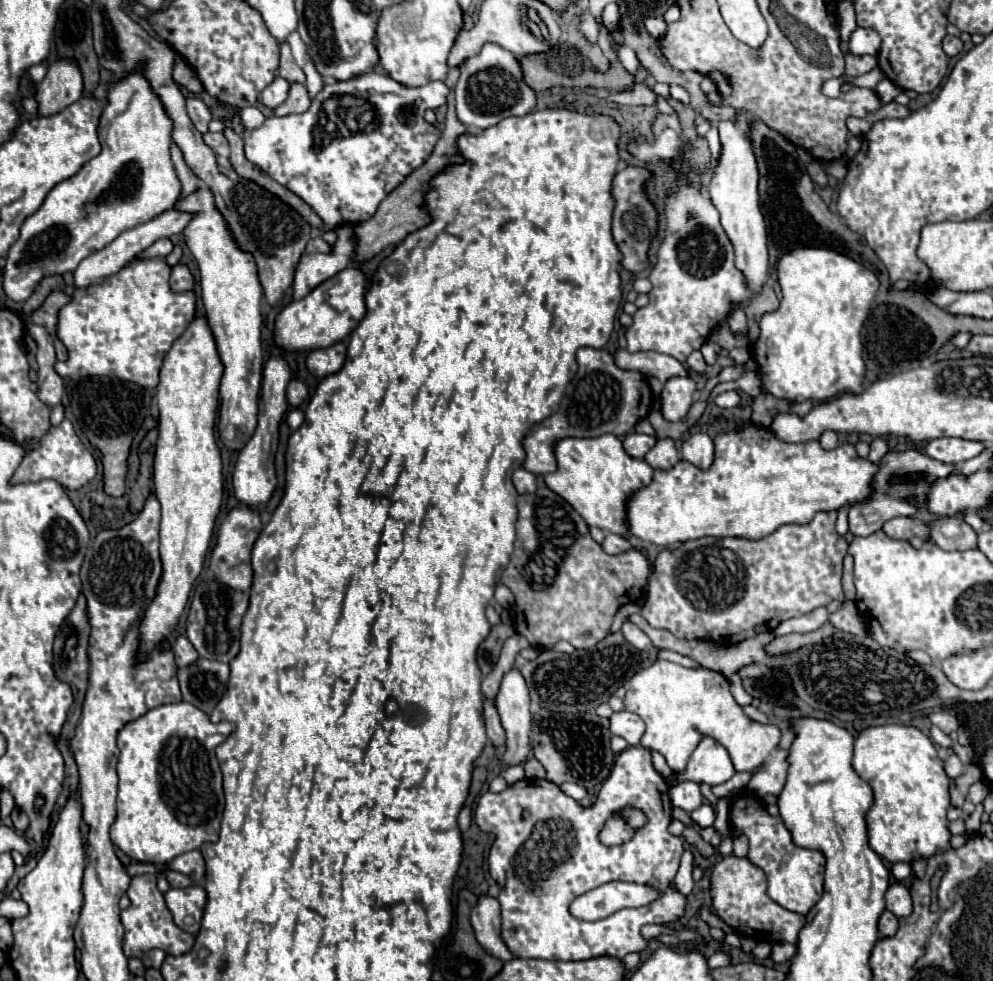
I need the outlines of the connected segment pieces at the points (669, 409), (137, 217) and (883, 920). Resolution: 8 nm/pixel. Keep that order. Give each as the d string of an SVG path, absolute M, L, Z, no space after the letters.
M689 376L669 378L669 382L665 382L665 388L661 392L661 398L663 398L661 412L663 412L665 420L677 422L677 420L685 418L685 414L689 412L689 408L693 404L695 390L697 390L697 386Z
M137 70L123 80L111 82L107 100L109 104L105 106L99 122L99 140L103 146L101 154L91 158L75 176L63 180L47 194L41 208L23 222L17 242L13 242L9 248L3 290L13 302L25 302L45 276L75 272L81 260L111 244L121 232L149 222L165 210L171 210L179 198L181 184L169 156L173 124L167 118L159 98L153 94L143 72Z
M883 912L881 918L879 918L879 934L881 936L893 936L897 932L897 926L899 926L899 920L895 914L891 912Z

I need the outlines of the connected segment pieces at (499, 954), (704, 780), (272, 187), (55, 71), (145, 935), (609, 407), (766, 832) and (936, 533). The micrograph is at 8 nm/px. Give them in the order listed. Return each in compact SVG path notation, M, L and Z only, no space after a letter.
M481 894L477 906L471 910L471 926L475 930L477 942L495 958L511 960L513 954L501 940L501 914L497 898L489 894Z
M703 738L689 758L687 768L679 774L679 780L693 780L707 786L727 782L735 774L733 762L727 750L713 738Z
M227 128L227 130L225 130L225 136L227 136L229 146L231 146L231 164L233 164L233 168L235 168L235 172L237 172L239 176L257 182L261 188L269 190L271 194L279 196L285 204L293 206L293 208L309 222L311 228L321 228L321 226L323 226L321 218L311 210L311 206L307 206L299 196L295 196L293 192L289 192L285 186L277 184L273 178L269 178L269 174L265 174L261 168L253 166L253 164L245 158L245 154L243 154L243 138L241 138L237 132L233 132L231 128Z
M65 58L55 60L35 96L39 102L39 116L57 114L69 104L77 102L83 96L83 82L77 62L65 62Z
M141 874L141 876L133 876L131 878L131 886L127 890L127 896L131 900L129 908L125 912L121 912L121 920L125 926L125 940L123 940L123 950L127 958L133 956L143 956L145 952L153 950L153 948L161 948L165 950L165 954L173 954L173 956L181 956L185 952L189 952L193 948L195 936L181 930L175 922L173 916L165 904L163 894L157 890L157 878L153 874Z
M581 348L577 352L579 370L567 386L567 392L559 404L559 410L533 426L531 434L523 440L527 458L523 468L533 474L549 474L557 470L555 444L563 438L595 438L601 434L625 436L633 426L645 418L651 410L651 388L639 372L621 370L615 366L613 356L605 350Z
M741 790L731 800L729 822L739 834L745 834L749 838L749 860L767 874L769 898L785 910L805 916L823 896L823 854L817 850L805 850L795 846L789 830L783 826L783 820L779 816L769 816L759 798L749 790Z
M957 516L937 518L931 522L931 540L943 550L971 550L977 548L975 530Z

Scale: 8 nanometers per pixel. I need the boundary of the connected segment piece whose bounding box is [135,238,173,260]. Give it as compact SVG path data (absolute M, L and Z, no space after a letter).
M161 238L161 240L157 240L149 250L151 250L151 252L143 250L141 254L137 254L135 260L137 260L137 258L165 258L165 256L173 250L173 244L171 244L169 238Z

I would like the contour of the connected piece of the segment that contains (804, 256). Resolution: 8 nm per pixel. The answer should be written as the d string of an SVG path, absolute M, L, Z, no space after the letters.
M799 248L799 250L793 250L789 254L785 254L779 264L777 264L777 278L779 278L779 286L781 286L781 304L777 310L773 312L767 312L763 314L761 322L759 322L759 340L751 346L753 348L753 360L757 362L757 372L759 372L759 378L763 382L763 390L777 396L777 398L785 398L785 400L791 400L791 402L805 402L807 398L813 402L813 404L821 404L821 402L827 402L827 400L833 400L845 392L855 392L855 390L861 390L863 386L863 378L865 378L865 362L863 362L863 344L861 344L861 328L863 328L863 322L865 318L869 316L869 308L871 308L871 302L879 290L879 280L877 276L867 270L865 266L861 266L860 263L843 256L843 254L837 254L833 250L825 250L825 248Z

